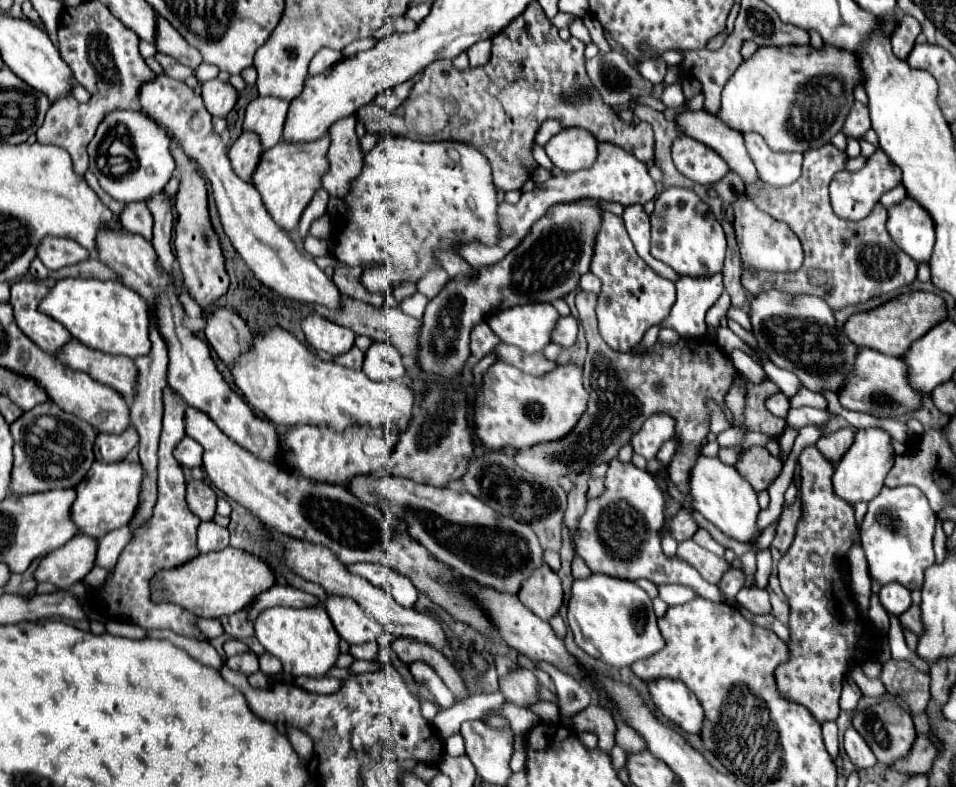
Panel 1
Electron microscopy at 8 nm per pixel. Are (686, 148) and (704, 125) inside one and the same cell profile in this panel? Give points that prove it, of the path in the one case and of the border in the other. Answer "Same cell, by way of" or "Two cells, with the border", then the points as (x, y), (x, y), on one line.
Two cells, with the border (682, 136), (691, 137), (697, 142), (704, 143), (704, 145), (717, 151), (728, 162), (731, 170)

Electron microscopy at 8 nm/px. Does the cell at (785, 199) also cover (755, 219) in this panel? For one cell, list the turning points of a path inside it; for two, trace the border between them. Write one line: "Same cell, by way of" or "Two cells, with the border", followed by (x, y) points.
Two cells, with the border (798, 239), (787, 223), (784, 223), (783, 220), (774, 219), (774, 217), (762, 211), (759, 207), (756, 207), (754, 202), (747, 198), (745, 192)

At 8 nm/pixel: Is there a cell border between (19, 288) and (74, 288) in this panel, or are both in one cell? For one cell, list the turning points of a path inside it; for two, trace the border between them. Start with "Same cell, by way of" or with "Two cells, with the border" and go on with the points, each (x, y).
Two cells, with the border (49, 289), (48, 294), (40, 303), (38, 311), (44, 315), (49, 315), (54, 321), (61, 323), (72, 334), (73, 339)

